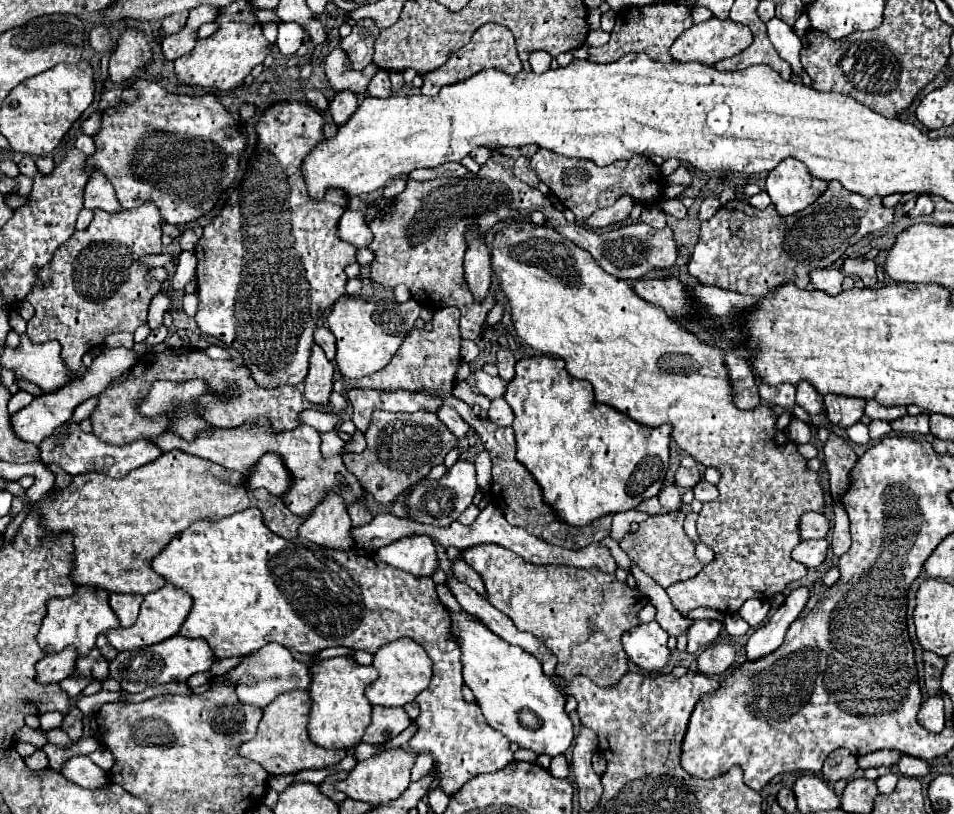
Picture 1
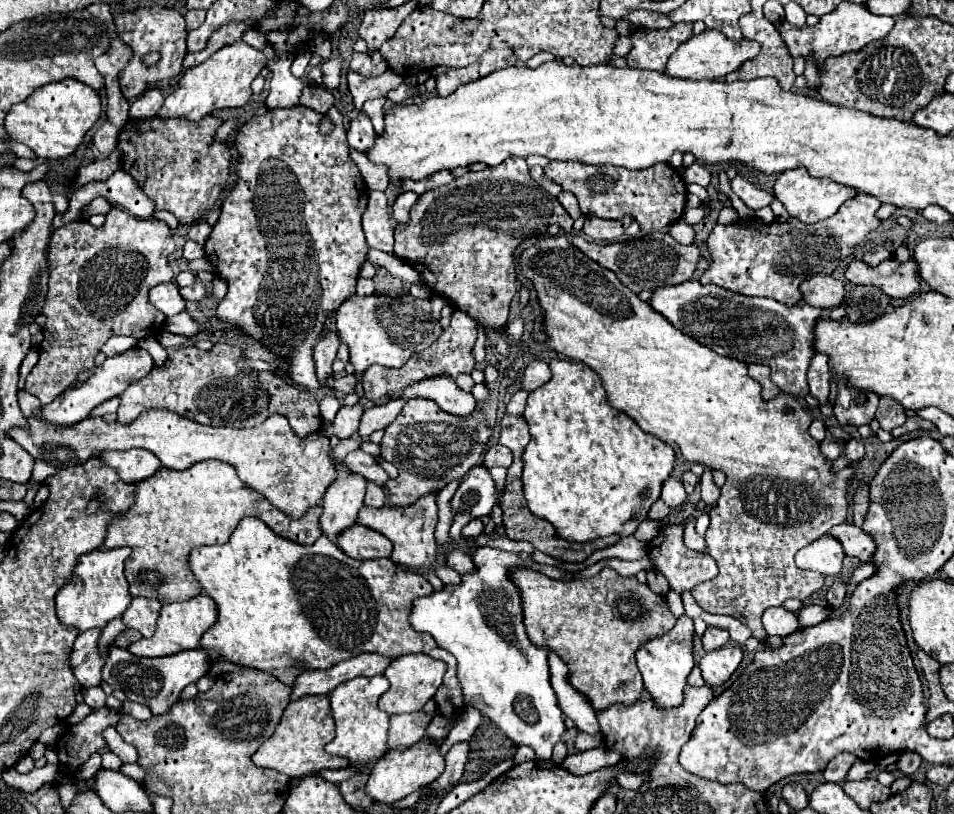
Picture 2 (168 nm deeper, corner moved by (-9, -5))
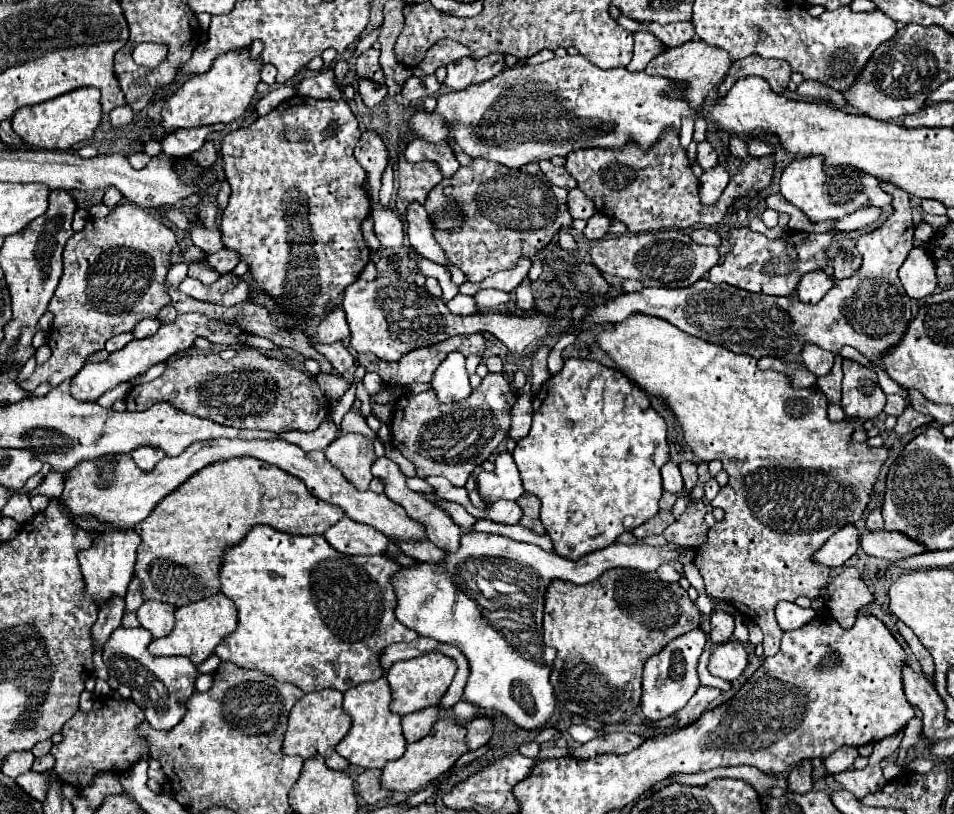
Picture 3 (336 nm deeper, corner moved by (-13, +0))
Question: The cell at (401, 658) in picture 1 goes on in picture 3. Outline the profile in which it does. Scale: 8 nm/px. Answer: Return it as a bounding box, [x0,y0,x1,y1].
[386,653,456,715]

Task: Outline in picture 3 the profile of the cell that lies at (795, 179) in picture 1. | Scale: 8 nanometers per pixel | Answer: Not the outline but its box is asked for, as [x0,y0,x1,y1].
[780,155,890,223]

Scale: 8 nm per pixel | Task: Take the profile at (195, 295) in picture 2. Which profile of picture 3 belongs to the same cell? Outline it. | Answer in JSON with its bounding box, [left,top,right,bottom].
[180,273,250,307]

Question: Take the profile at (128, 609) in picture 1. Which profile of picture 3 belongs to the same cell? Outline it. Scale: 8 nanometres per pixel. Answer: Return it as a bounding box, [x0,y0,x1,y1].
[138,601,174,637]

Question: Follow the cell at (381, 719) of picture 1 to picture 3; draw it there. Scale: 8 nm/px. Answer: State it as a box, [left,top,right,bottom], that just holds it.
[402,707,438,743]

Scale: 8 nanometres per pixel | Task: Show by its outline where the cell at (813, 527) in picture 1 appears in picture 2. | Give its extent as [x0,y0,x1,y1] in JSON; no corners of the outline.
[828,522,876,562]

